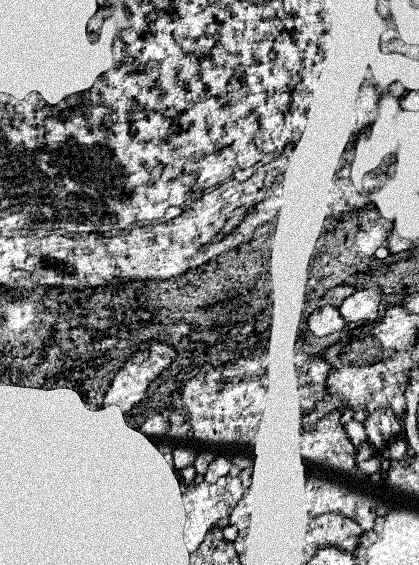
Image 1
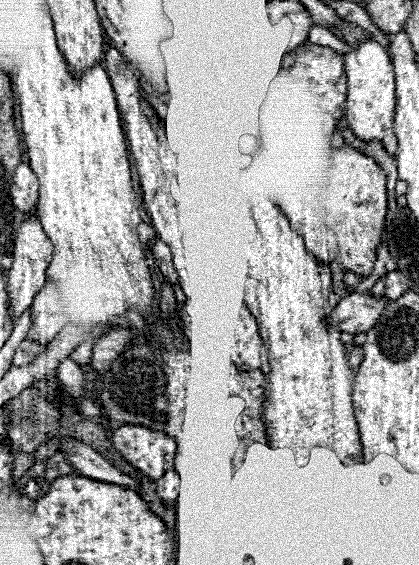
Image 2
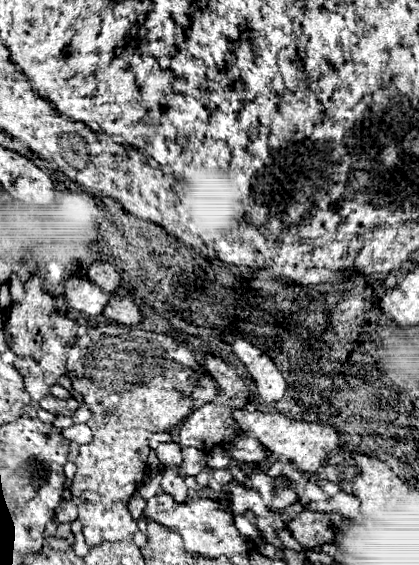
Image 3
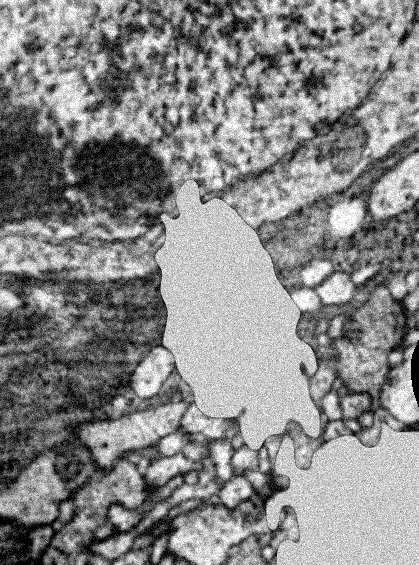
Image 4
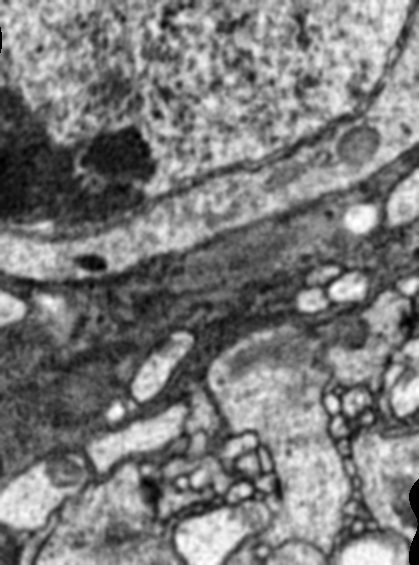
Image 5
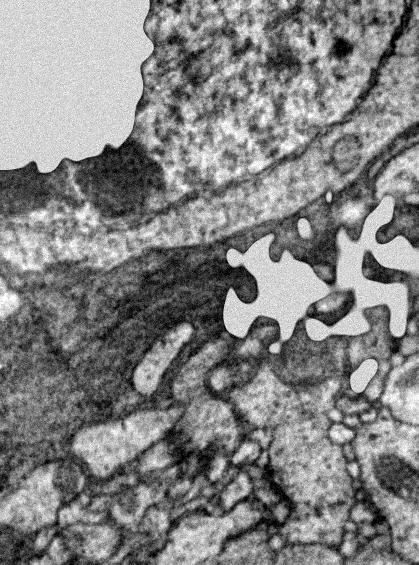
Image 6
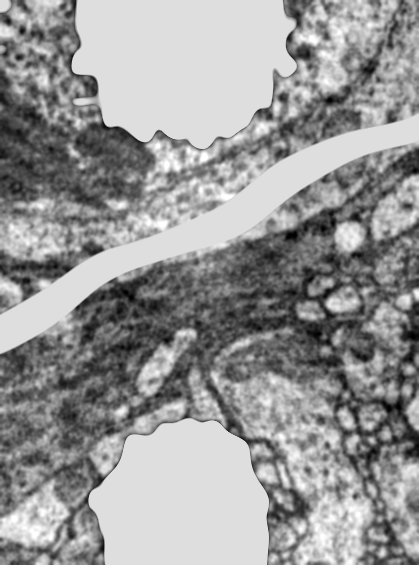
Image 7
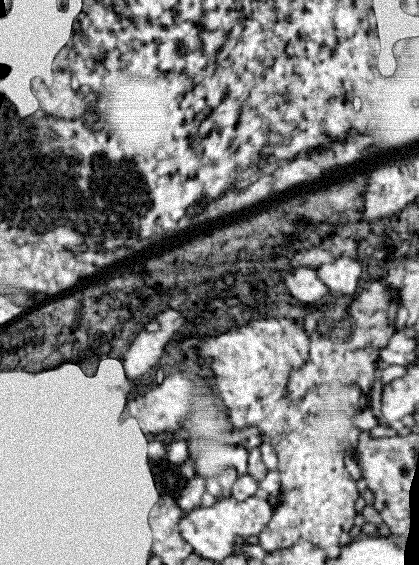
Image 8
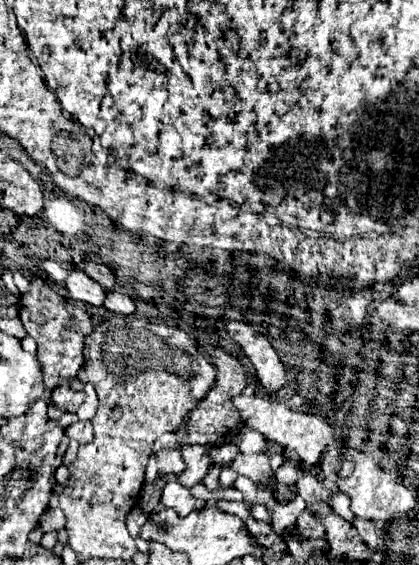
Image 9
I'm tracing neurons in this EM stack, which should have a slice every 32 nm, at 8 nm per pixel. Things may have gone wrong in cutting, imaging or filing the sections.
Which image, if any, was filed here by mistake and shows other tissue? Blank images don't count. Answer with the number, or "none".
2

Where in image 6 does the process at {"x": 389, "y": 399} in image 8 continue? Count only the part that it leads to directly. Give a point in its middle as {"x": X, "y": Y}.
{"x": 416, "y": 388}

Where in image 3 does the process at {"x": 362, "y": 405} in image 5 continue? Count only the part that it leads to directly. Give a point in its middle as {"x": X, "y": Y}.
{"x": 59, "y": 407}

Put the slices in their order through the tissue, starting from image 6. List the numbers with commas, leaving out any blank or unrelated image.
6, 3, 9, 4, 7, 5, 1, 8

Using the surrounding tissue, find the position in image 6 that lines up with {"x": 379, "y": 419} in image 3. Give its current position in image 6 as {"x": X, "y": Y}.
{"x": 29, "y": 423}

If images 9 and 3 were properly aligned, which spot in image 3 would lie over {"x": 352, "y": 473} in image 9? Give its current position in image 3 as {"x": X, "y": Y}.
{"x": 360, "y": 475}

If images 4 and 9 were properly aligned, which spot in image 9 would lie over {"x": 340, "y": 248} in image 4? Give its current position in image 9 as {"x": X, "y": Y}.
{"x": 73, "y": 249}

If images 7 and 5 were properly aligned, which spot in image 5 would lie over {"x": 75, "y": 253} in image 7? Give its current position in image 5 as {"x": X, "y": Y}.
{"x": 75, "y": 268}

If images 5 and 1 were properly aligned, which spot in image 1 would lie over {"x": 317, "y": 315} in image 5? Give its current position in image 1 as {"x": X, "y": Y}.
{"x": 328, "y": 336}

